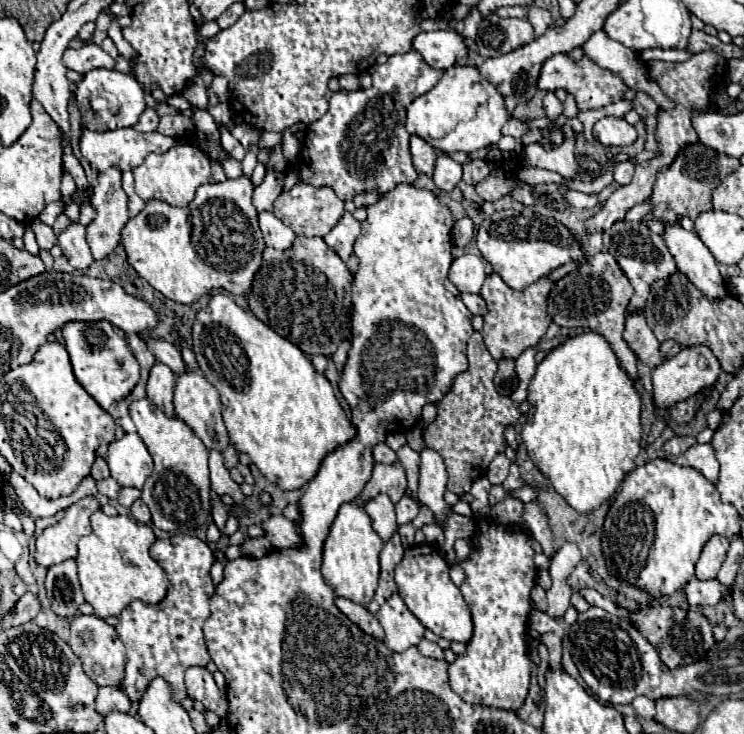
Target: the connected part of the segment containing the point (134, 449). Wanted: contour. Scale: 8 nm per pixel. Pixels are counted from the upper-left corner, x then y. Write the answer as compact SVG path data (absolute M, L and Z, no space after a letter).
M124 434L120 440L114 440L108 448L106 462L110 476L120 486L142 488L146 478L154 472L152 456L138 434Z

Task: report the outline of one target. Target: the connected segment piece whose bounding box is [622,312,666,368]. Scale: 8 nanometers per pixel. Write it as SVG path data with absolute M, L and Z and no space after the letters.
M636 312L626 318L622 338L632 348L632 352L640 358L640 362L644 362L646 366L656 368L656 364L662 364L666 360L664 356L660 356L660 342L648 328L642 312Z

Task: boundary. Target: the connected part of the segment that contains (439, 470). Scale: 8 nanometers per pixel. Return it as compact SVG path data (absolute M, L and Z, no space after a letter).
M424 448L420 456L422 456L420 484L418 484L416 498L420 504L428 506L436 514L438 524L442 524L442 520L450 514L450 508L444 502L444 492L448 482L444 460L436 450L430 450L430 448Z

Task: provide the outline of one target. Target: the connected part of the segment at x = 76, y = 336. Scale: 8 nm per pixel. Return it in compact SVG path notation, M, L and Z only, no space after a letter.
M66 322L62 326L62 336L78 384L98 402L100 408L108 410L114 402L124 400L134 390L140 380L138 360L134 358L126 340L114 332L110 322Z

